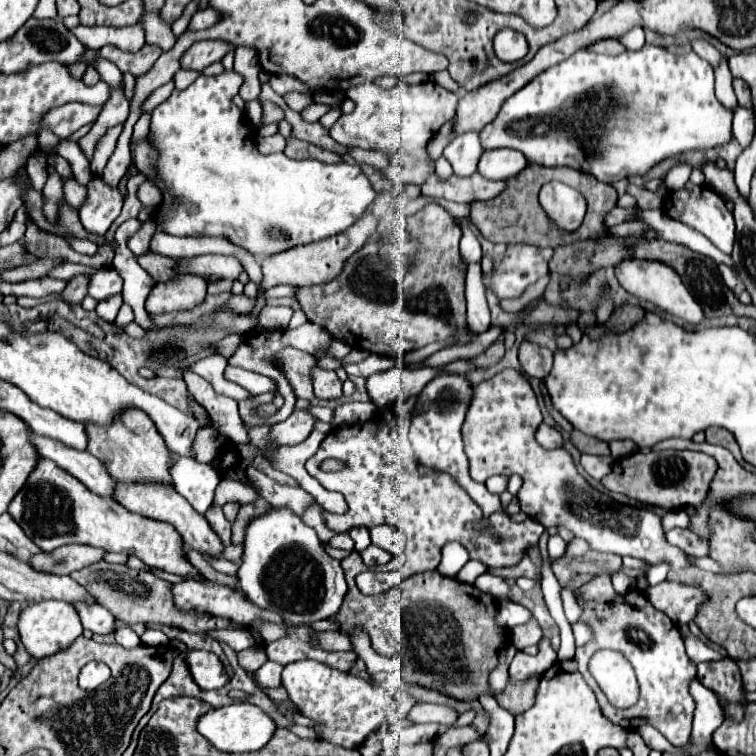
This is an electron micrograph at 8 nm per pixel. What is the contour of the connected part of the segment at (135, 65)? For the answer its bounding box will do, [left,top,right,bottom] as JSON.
[99,43,161,77]

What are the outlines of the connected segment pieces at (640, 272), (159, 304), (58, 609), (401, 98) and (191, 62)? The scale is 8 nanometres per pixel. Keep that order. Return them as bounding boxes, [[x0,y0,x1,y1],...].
[[615,259,705,325],[147,275,207,313],[17,601,83,659],[329,81,459,185],[181,39,235,71]]

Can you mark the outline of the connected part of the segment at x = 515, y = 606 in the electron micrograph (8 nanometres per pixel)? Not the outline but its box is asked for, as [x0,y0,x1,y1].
[497,601,533,629]

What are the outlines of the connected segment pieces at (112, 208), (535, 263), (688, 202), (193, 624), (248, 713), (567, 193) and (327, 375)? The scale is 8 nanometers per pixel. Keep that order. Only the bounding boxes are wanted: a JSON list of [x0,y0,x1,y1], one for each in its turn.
[[79,177,123,235],[483,243,549,299],[663,183,735,255],[71,563,235,633],[197,701,277,753],[539,183,587,231],[313,367,343,399]]

